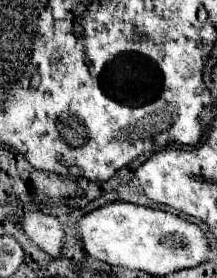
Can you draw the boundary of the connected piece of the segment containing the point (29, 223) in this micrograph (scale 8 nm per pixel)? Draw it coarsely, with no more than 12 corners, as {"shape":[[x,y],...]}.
{"shape":[[41,211],[17,225],[47,255],[61,255],[65,225]]}

